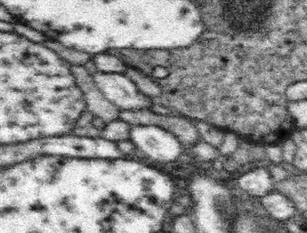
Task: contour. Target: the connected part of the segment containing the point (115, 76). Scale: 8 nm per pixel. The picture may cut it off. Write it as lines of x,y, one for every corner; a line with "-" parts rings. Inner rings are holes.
95,73
93,81
101,95
109,99
121,111
151,111
157,99
145,95
129,77
123,73

